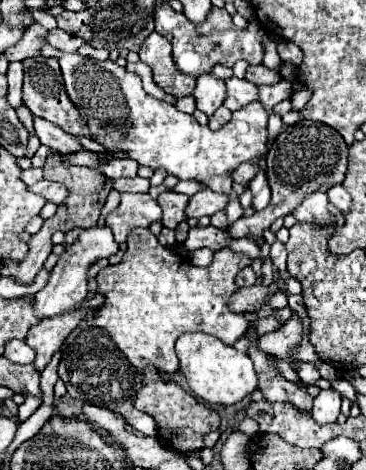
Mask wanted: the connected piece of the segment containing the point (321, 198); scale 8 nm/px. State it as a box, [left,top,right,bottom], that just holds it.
[292,192,332,222]

